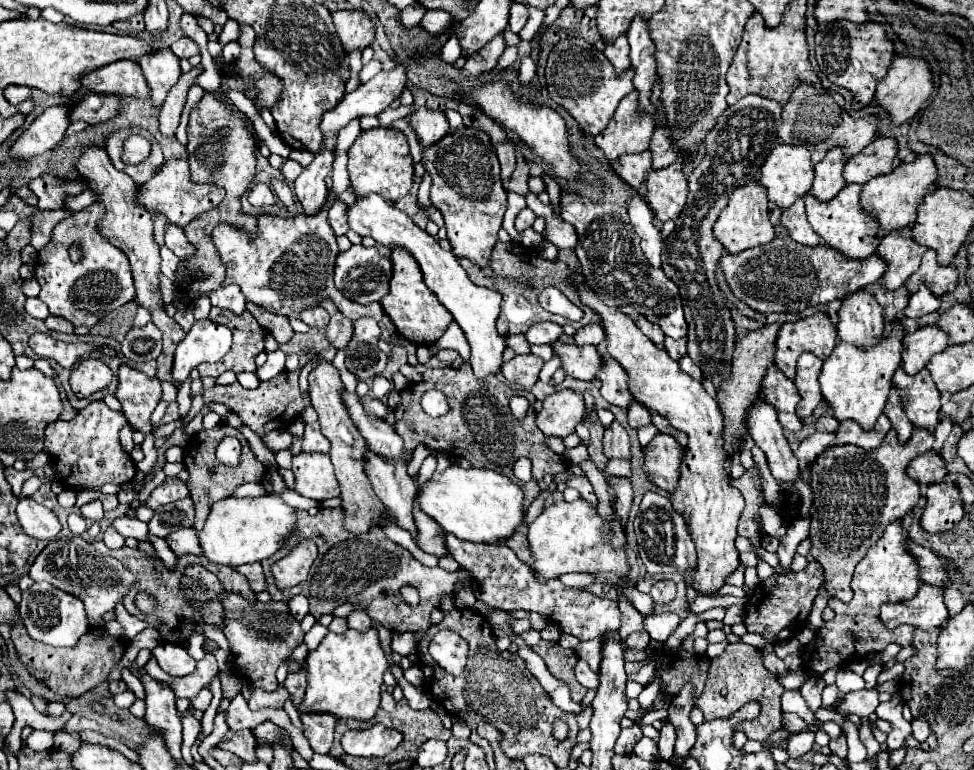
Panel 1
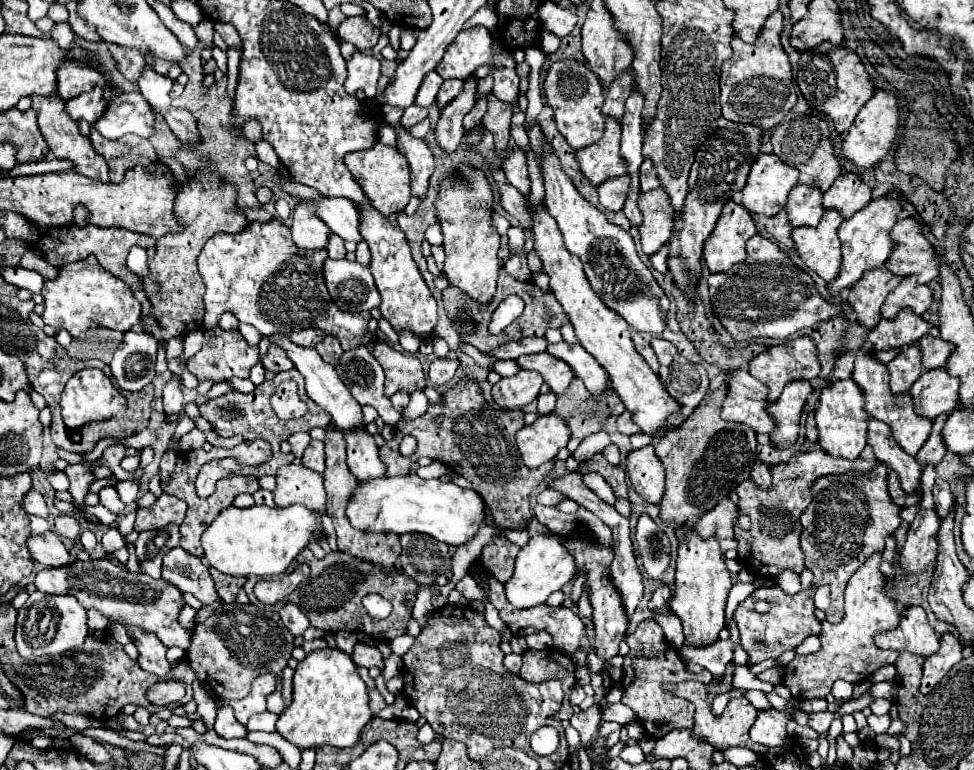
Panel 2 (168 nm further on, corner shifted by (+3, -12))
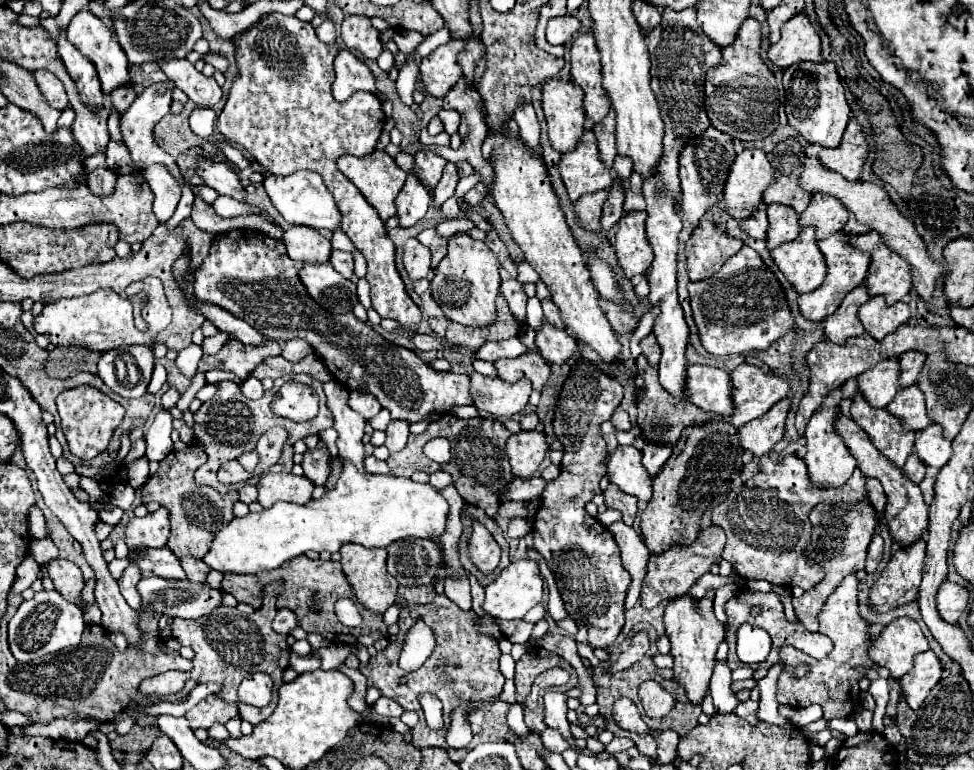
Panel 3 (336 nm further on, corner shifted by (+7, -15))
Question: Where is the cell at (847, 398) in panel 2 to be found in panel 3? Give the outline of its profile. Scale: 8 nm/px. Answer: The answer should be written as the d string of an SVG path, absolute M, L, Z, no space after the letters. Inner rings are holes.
M829 406L829 408L821 408L819 412L815 412L805 428L805 438L807 438L807 456L805 456L805 464L809 470L809 476L813 480L815 486L841 486L847 482L847 478L853 474L855 470L855 458L851 456L851 452L847 452L847 446L843 444L843 438L835 432L835 416L839 416L841 410L839 406Z

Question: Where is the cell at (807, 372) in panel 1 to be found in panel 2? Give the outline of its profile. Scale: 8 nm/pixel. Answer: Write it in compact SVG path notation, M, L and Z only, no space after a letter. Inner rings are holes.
M795 381L783 389L779 399L769 405L769 415L775 421L775 429L769 433L773 447L789 449L797 441L801 409L807 401L807 395L813 391L811 383Z

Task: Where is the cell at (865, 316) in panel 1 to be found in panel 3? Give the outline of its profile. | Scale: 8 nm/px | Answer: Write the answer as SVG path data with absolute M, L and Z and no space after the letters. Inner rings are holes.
M861 392L855 394L851 404L851 418L869 434L871 442L893 464L903 466L915 448L915 432L903 432L903 422L891 416L887 408L871 408Z

